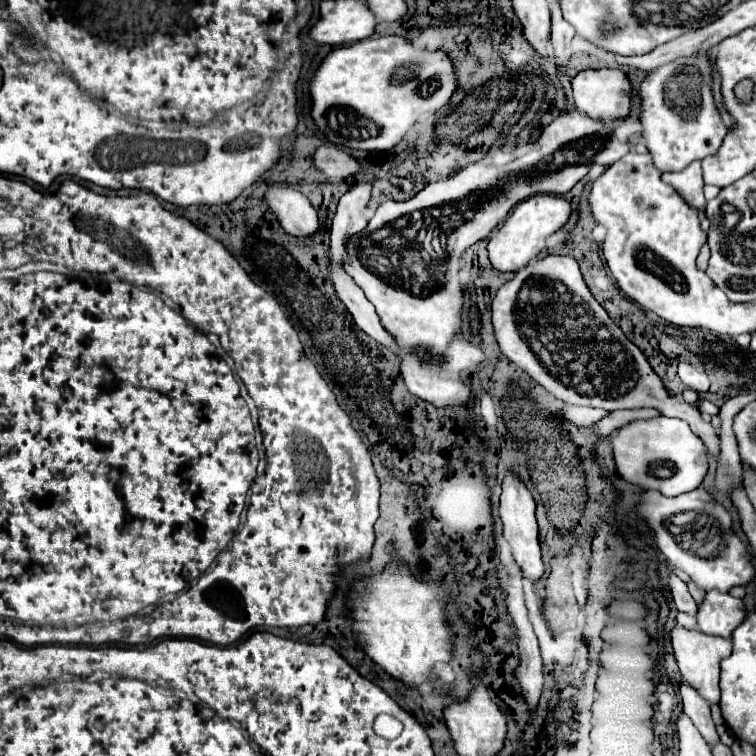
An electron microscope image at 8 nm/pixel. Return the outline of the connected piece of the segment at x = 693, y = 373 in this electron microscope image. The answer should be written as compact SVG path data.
M680 362L678 364L678 376L684 382L684 386L688 386L688 388L692 388L696 392L708 392L708 388L710 388L708 374L702 372L702 370L696 370L688 362Z

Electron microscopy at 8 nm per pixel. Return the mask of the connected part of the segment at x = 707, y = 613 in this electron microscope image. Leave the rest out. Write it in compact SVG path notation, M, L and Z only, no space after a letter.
M706 592L706 598L696 614L698 630L704 634L730 638L732 632L744 622L746 614L748 612L742 600L722 592Z

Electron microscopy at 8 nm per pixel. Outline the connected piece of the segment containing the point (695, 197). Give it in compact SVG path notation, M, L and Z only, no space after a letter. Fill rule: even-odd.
M700 162L690 164L682 172L664 172L662 180L670 186L674 186L680 196L694 208L694 210L706 210L706 198L702 194L702 168Z

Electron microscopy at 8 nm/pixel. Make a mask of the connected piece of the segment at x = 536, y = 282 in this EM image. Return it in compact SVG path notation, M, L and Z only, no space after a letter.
M548 256L532 260L526 268L518 270L492 302L492 324L502 354L558 400L604 410L656 408L664 416L686 420L718 460L718 432L710 422L702 420L698 410L668 394L640 348L624 336L594 300L574 258Z

